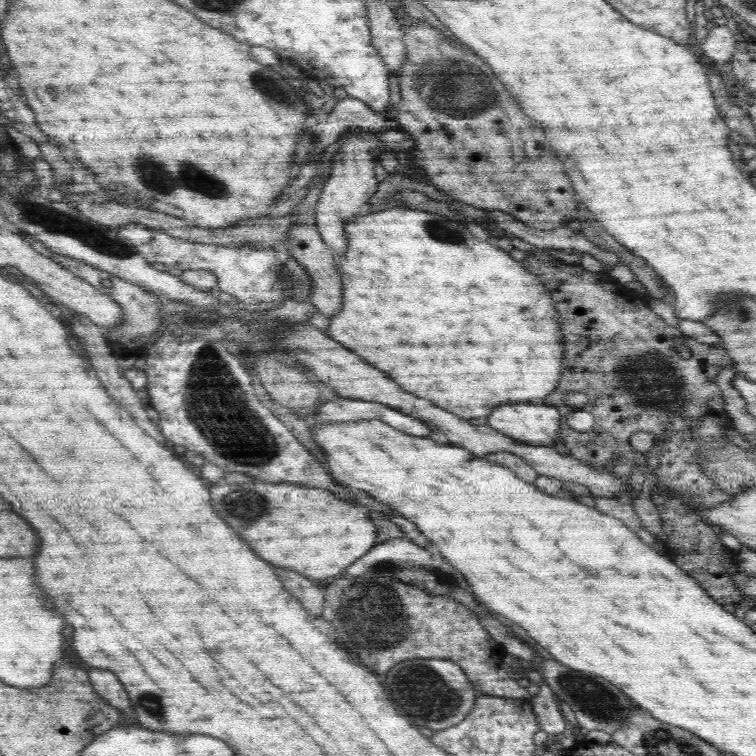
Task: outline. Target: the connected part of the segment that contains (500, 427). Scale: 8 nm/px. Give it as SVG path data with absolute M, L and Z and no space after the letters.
M538 402L498 406L486 424L520 442L554 447L559 437L558 421L560 413L555 405Z

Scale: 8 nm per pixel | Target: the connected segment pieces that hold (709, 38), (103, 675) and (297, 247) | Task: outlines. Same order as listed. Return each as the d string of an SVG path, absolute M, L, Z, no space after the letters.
M724 22L714 25L701 41L704 58L712 60L714 66L716 64L730 65L731 57L734 54L735 40Z
M90 668L87 673L95 692L114 708L120 709L123 720L128 720L129 724L136 722L136 711L132 708L130 698L126 694L124 686L120 684L118 676L114 672L110 672L110 670L100 668Z
M320 183L315 185L312 190L308 191L306 200L296 208L302 224L298 228L292 230L292 242L288 244L288 250L292 252L292 258L300 263L304 268L305 274L309 276L309 300L315 305L317 310L328 316L328 312L336 312L336 304L340 304L340 276L336 276L336 272L332 272L332 260L334 256L330 254L330 248L322 240L319 230L317 229L316 220L316 204L320 198Z

